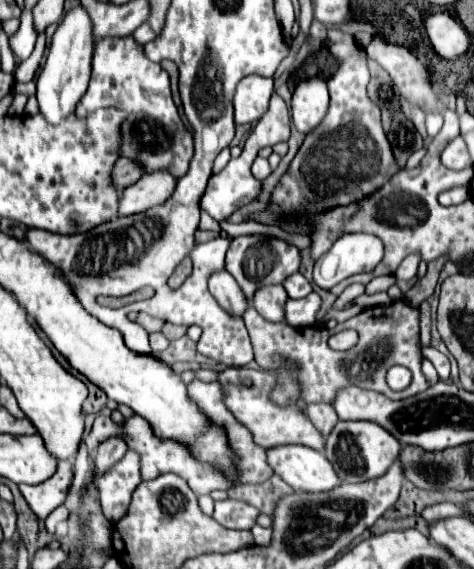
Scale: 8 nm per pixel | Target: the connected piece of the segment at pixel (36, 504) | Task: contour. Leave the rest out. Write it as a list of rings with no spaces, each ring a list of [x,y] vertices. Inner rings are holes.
[[[60,460],[56,474],[36,486],[20,484],[20,492],[24,494],[30,508],[36,512],[36,516],[46,518],[54,508],[62,506],[66,502],[66,496],[70,492],[74,478],[74,468],[70,460]]]

